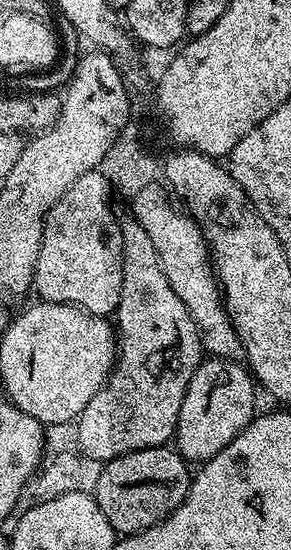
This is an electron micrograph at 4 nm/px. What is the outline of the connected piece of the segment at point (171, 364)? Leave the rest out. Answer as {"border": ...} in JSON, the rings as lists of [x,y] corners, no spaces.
{"border":[[[132,216],[121,222],[121,235],[123,292],[119,292],[115,315],[119,353],[113,373],[105,381],[105,387],[95,392],[91,404],[83,408],[81,417],[75,422],[78,446],[76,449],[84,457],[93,458],[102,464],[136,450],[166,445],[176,435],[179,408],[183,404],[187,384],[191,384],[191,376],[203,361],[201,333],[197,331],[191,312],[187,312],[187,304],[183,304],[183,300],[175,296],[175,288],[171,288],[171,280],[167,280],[163,272],[163,264],[159,264],[159,252],[155,252],[151,236],[147,236],[143,224],[139,224]]]}

